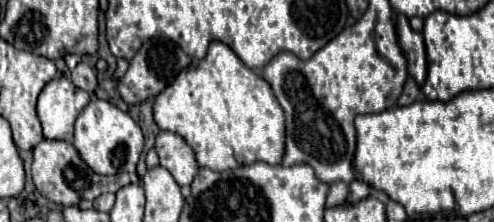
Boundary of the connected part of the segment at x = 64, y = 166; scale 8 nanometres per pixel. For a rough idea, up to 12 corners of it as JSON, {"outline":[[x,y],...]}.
{"outline":[[42,140],[32,180],[58,206],[130,184],[98,176],[72,142]]}

